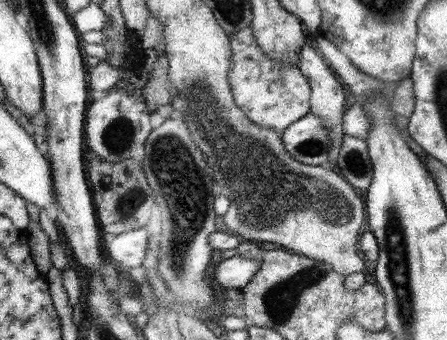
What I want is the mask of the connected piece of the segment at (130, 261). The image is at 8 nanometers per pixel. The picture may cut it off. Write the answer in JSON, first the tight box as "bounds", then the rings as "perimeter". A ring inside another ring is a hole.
{"bounds":[103,227,151,271],"perimeter":[[[141,227],[126,233],[115,235],[110,243],[103,244],[106,254],[121,267],[128,271],[142,266],[149,245],[151,229]]]}

